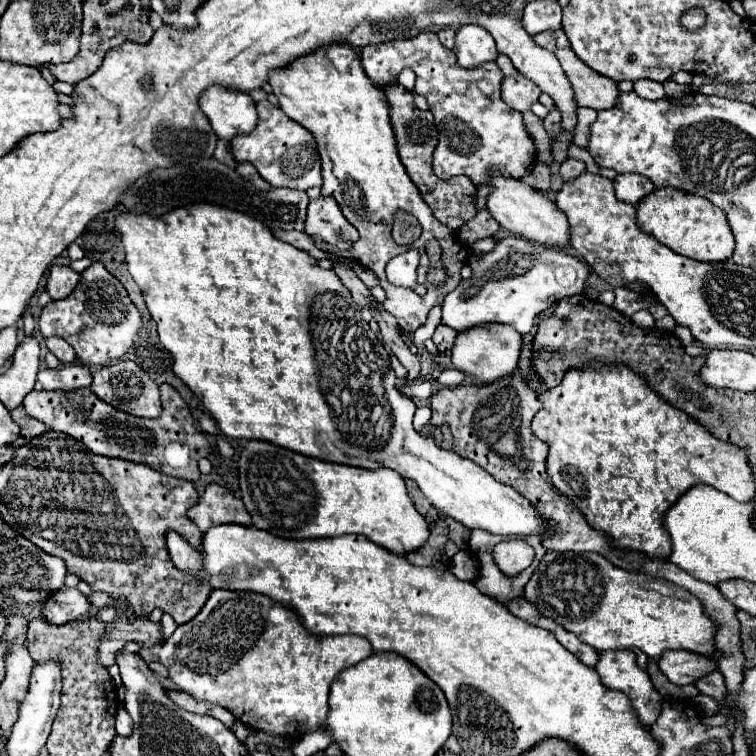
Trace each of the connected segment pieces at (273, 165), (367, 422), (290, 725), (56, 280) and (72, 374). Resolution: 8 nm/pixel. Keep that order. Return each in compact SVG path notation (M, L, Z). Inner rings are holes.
M268 101L256 103L258 107L258 125L252 133L236 137L230 141L232 155L236 161L250 161L256 171L272 185L272 187L292 187L306 191L308 187L320 187L320 157L314 149L314 137L302 125L294 123L284 115L280 107L274 107Z
M194 203L194 205L188 205L188 207L172 209L170 213L162 215L162 217L136 215L132 211L124 211L114 219L114 229L120 233L120 239L122 239L122 245L124 245L128 271L134 277L134 281L138 283L138 287L140 287L144 299L146 299L146 307L148 307L152 319L158 325L160 343L174 357L174 373L200 397L200 401L212 413L214 421L218 423L218 427L224 435L228 435L232 439L264 439L264 441L272 441L274 445L292 449L296 453L304 453L308 457L316 457L316 459L324 459L324 461L332 461L332 463L342 463L342 465L352 465L352 467L364 467L364 469L390 467L390 469L398 471L402 477L414 479L418 483L418 487L422 489L422 493L428 497L428 501L440 513L454 517L456 521L460 521L468 529L482 529L482 531L488 531L492 535L504 535L504 537L508 537L508 535L544 537L554 527L514 487L496 481L478 463L474 463L474 461L458 455L458 453L444 451L436 443L434 435L430 435L430 433L422 435L420 431L414 429L412 417L414 417L416 405L414 405L414 401L406 401L406 397L402 393L398 393L396 375L394 375L394 369L390 365L390 353L384 349L384 345L378 341L378 337L374 333L370 333L368 323L362 321L360 307L352 301L350 291L342 285L342 281L336 277L334 271L322 269L318 265L318 261L314 257L310 257L306 251L296 249L294 245L288 245L288 243L276 239L272 235L272 231L262 221L258 221L254 217L248 217L246 213L238 213L236 209L222 207L222 205ZM344 389L348 389L348 393L352 393L352 399L342 399Z
M216 589L210 593L208 601L204 603L204 607L200 609L200 613L184 623L184 625L178 625L176 631L170 635L170 639L166 639L162 643L162 649L158 653L158 659L160 663L168 669L168 675L170 679L186 693L190 693L196 701L204 701L204 703L216 703L216 705L222 705L226 707L238 721L242 721L246 727L250 729L256 729L256 731L264 731L268 735L286 735L286 737L294 737L294 739L300 739L304 737L306 733L312 733L312 731L320 731L326 723L326 717L328 717L328 693L330 693L330 683L334 681L334 677L360 663L362 659L366 659L368 655L372 655L372 647L368 643L368 639L360 637L360 635L312 635L304 629L304 625L300 623L298 615L294 611L290 611L288 607L284 607L282 603L276 603L260 593L252 593L252 591L226 591L226 589Z
M54 265L48 275L46 291L54 301L60 301L60 299L66 299L74 291L78 281L80 281L80 273L64 265Z
M64 365L64 369L42 369L38 371L38 387L42 389L64 389L74 391L92 385L92 373L84 365Z

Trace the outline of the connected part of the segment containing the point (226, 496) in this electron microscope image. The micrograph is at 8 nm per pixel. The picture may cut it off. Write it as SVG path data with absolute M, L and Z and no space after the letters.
M210 483L204 491L204 495L198 499L196 505L190 507L188 517L198 525L198 529L204 533L212 525L220 523L240 523L240 525L252 525L250 513L246 511L244 503L236 499L226 487L218 483Z

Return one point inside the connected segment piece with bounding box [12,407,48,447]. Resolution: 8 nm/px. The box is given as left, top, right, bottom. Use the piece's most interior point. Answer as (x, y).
(29, 427)

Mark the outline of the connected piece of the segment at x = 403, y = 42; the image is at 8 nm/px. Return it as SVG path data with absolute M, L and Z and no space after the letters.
M432 31L420 33L410 39L392 39L392 41L382 41L380 45L366 45L360 57L362 57L362 67L366 75L378 87L384 87L396 81L398 73L404 67L410 67L416 73L416 93L426 97L430 111L434 115L434 121L436 121L436 129L438 129L438 145L432 157L434 157L434 173L440 179L450 179L454 175L466 175L472 179L474 185L484 185L492 179L492 171L498 171L500 175L514 177L514 179L522 179L528 173L530 165L536 159L536 147L534 147L530 133L524 127L522 113L508 109L508 105L504 105L500 97L500 85L502 85L504 75L496 63L490 61L488 65L482 65L480 79L472 81L472 73L458 69L452 49L444 47L440 39L436 37L436 33Z

